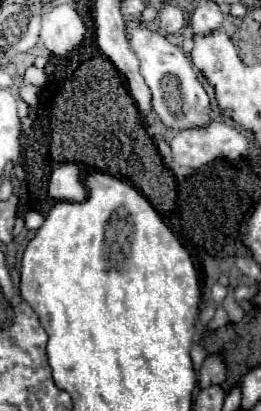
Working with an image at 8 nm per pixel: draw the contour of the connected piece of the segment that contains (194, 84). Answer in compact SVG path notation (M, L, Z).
M126 17L126 29L130 47L140 61L140 73L152 91L152 109L162 125L170 129L206 125L210 121L210 99L204 85L200 83L198 73L194 71L190 57L182 51L182 47L170 43L162 33L152 31L146 23L132 17Z

